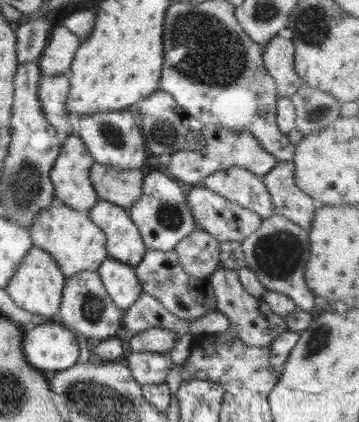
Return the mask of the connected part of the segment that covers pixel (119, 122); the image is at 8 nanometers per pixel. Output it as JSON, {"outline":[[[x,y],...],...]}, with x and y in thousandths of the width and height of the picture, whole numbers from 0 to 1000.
{"outline":[[[354,261],[265,263],[217,287],[220,327],[237,339],[262,384],[340,403],[373,403],[404,391],[407,336],[393,306],[373,289],[373,277]]]}

